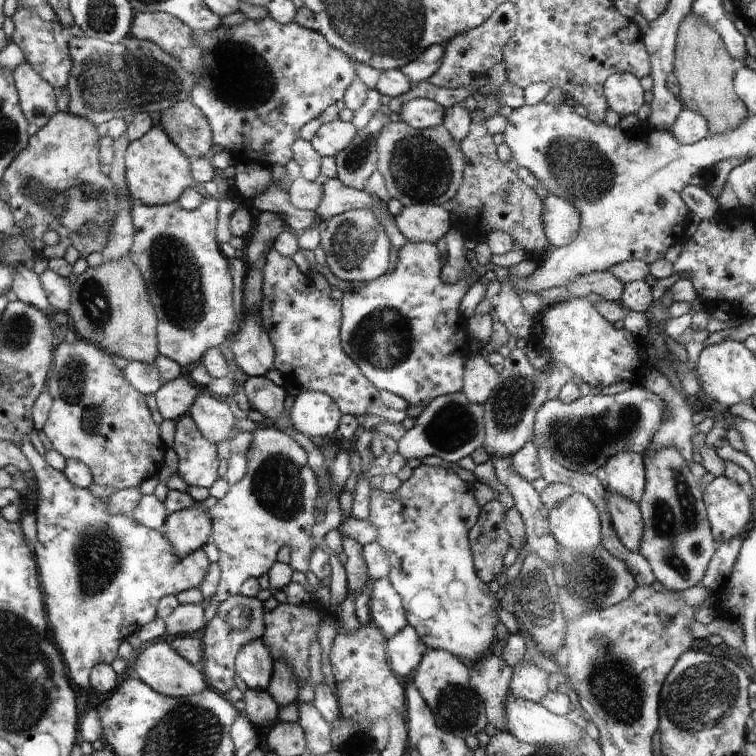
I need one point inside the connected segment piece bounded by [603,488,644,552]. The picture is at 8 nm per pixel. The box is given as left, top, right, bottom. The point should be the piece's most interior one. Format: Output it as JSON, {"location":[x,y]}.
{"location":[625,515]}

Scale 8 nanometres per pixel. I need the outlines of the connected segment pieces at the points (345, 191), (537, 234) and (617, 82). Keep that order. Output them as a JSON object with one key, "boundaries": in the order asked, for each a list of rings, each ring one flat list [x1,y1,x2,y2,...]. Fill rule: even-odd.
{"boundaries":[[[322,174,314,180,322,188,322,198,315,212,320,220,328,220,350,209,370,210,376,215,376,195,356,190,342,184,338,178,328,178]],[[498,63,489,71,487,79,484,81,489,88,489,94,485,96,484,120,472,120,469,133,461,142,461,148,468,157,468,166,465,170,465,183,462,184,458,196,454,196,444,207,461,221,464,218,480,218,484,226,489,231,502,230,506,234,510,234,513,242,518,244,519,248,541,257,538,263,545,263,552,257,553,243,548,236,544,236,545,226,542,226,542,210,545,210,545,204,542,204,540,196,534,190,530,190,506,164,500,162,500,158,496,156,496,144,492,140,492,136,488,134,485,120,494,116,501,110,502,105,495,97,494,90,500,88,508,79,508,73,503,63],[524,194,532,194,532,200,520,200,520,196],[524,204,526,204,526,216,524,216]],[[630,73,610,75,604,84,604,93,608,98,609,108,621,117,637,114,644,102,644,89,640,79]]]}

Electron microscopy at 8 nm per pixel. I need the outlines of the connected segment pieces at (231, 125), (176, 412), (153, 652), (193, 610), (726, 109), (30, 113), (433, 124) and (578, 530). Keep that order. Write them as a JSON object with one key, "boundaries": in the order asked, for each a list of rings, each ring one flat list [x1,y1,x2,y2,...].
{"boundaries":[[[144,11,137,13,137,18,132,32,134,36,156,42,170,56,177,57,194,76,198,76,190,99,205,113,209,124,214,124,214,144,229,150,238,162,284,168,293,159,292,146,298,139,300,128,320,116,328,106,342,100,351,82,359,78,353,59,334,48,317,30,304,28,294,21,280,24,268,15,264,20,246,19,232,27,221,25,212,30,193,31,179,18,162,11]],[[182,377,164,383,155,394,163,419,176,421,186,415,201,391,203,390,197,384,192,384]],[[156,642,146,648,135,669,140,679,164,696,197,695,206,688,202,674,166,642]],[[201,603,180,604,164,619,170,636,199,635,206,625]],[[691,12,678,26,673,68,680,86,678,97,684,109,694,109,694,112,706,117,709,121,709,134,712,136,736,130,748,120,745,102,737,95,736,89,732,88,736,70,730,55,720,33,717,29,710,28,705,17]],[[30,62,18,66,15,76,26,116,32,124,45,127,59,111,60,90,50,84]],[[426,98,406,100,398,111,400,121,418,130,440,127,445,122,445,114,441,104]],[[575,491,549,511,549,528,560,549,587,552,600,546,600,516,595,504]]]}

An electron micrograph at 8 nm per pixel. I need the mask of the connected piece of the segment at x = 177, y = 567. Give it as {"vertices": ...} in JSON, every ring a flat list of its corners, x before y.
{"vertices":[[26,436,21,447,32,463,39,485,36,508,39,543,35,544,35,551,38,552,41,580,46,588,46,602,50,604,50,622,56,632,54,636,66,656,66,662,70,664,74,682,82,688,90,688,93,687,94,666,100,662,115,664,122,642,158,618,158,600,162,596,176,596,182,590,198,588,202,584,208,558,202,548,182,556,164,533,140,524,131,515,110,512,108,499,75,485,65,472,51,465,46,455,36,450,32,436]]}

